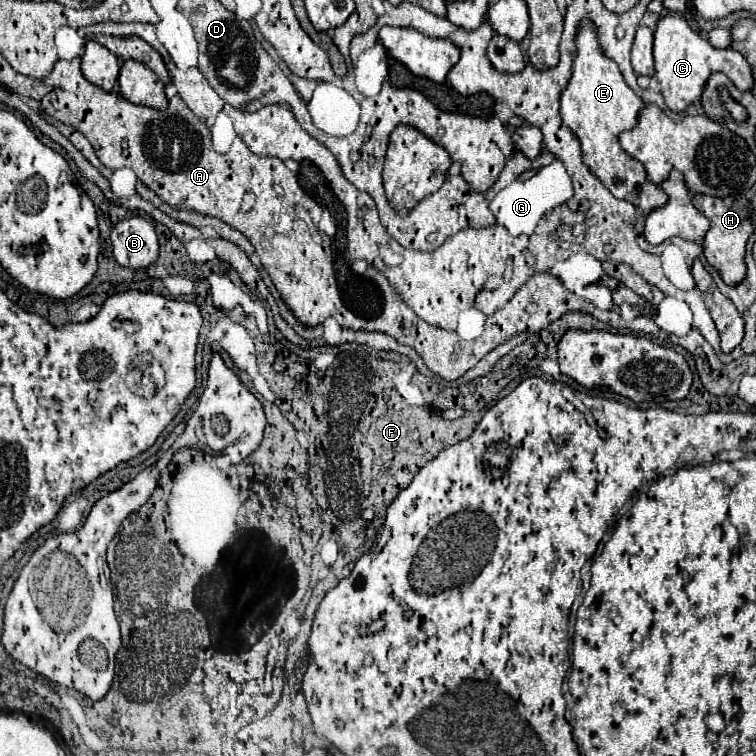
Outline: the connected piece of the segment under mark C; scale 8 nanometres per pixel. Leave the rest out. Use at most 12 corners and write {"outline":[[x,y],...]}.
{"outline":[[682,15],[654,33],[656,79],[664,101],[684,113],[708,77],[754,85],[742,53],[712,47]]}

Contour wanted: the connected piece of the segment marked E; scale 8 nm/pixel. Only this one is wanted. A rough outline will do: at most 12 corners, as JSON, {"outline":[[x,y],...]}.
{"outline":[[582,21],[560,97],[584,165],[644,213],[668,195],[618,141],[644,101]]}

